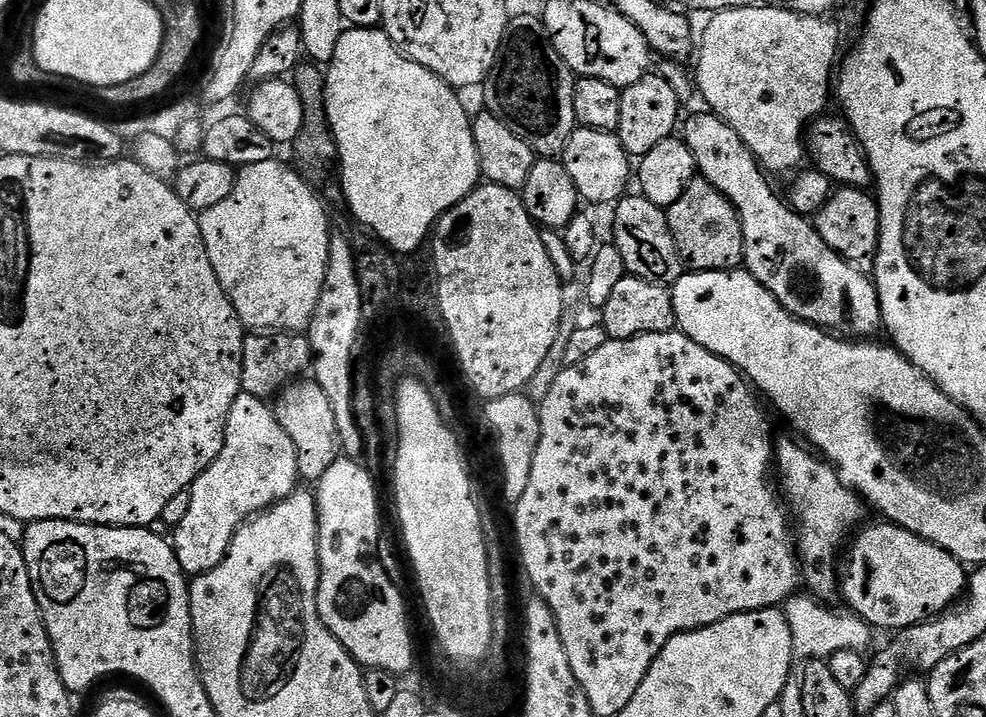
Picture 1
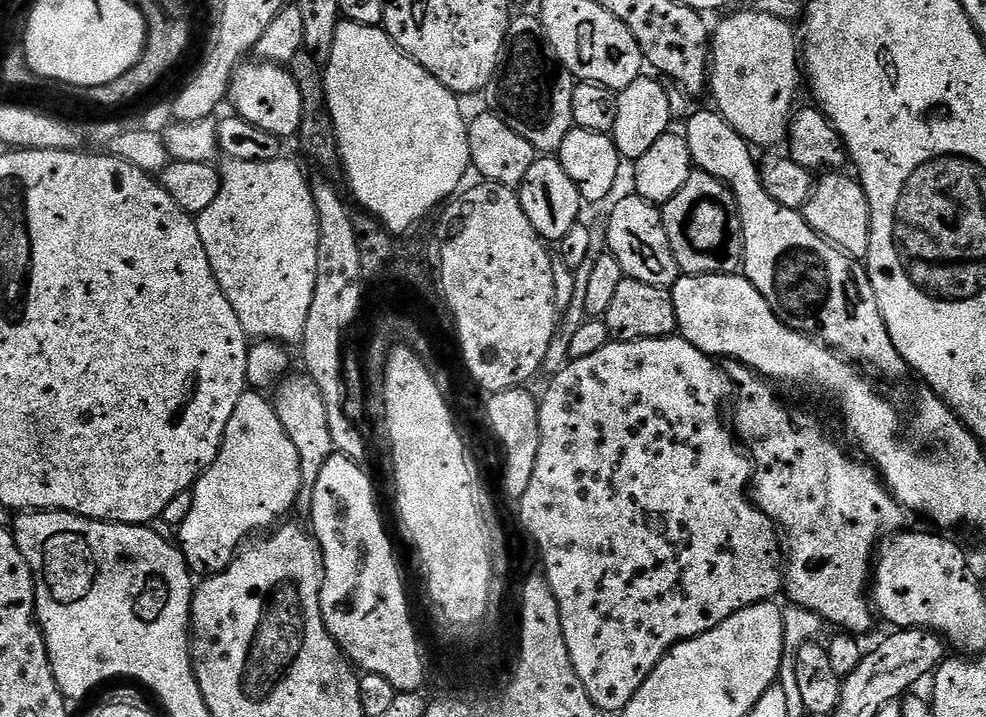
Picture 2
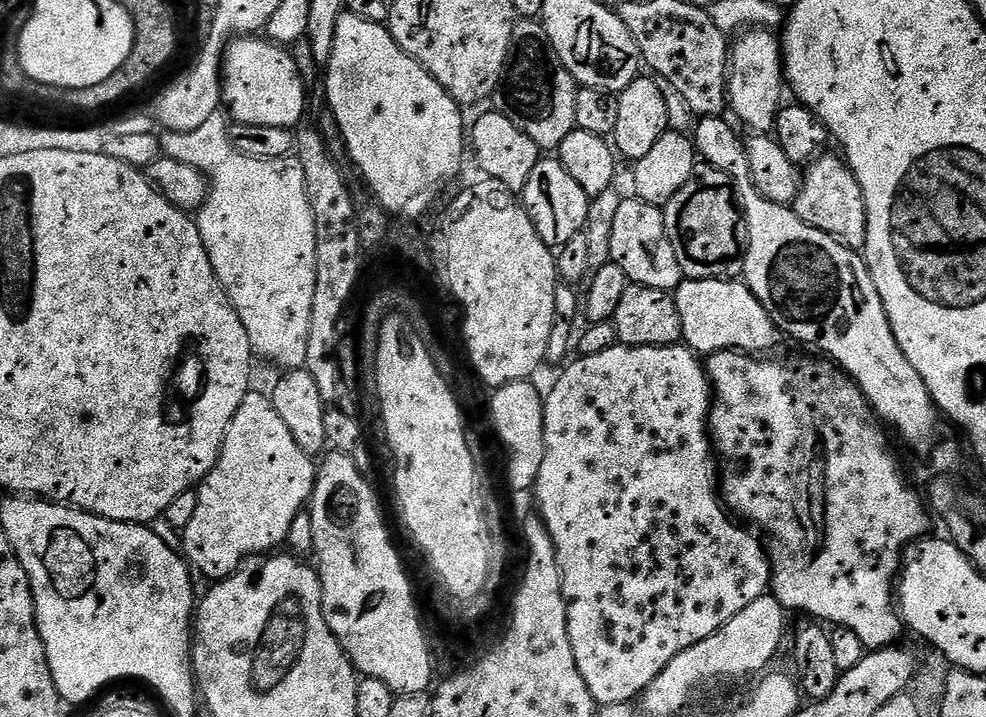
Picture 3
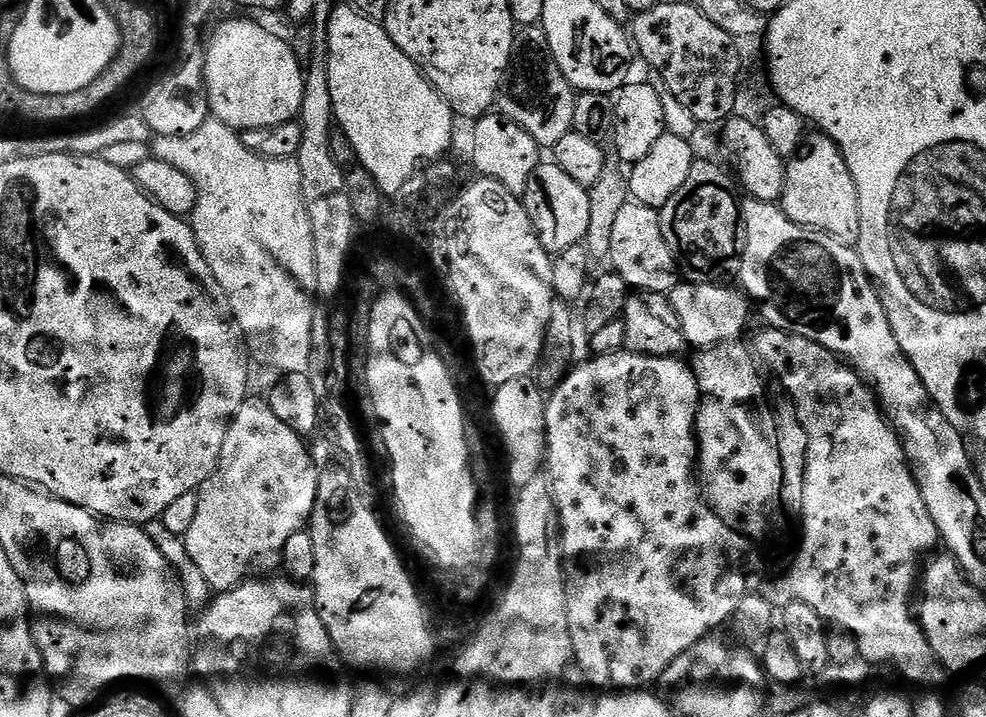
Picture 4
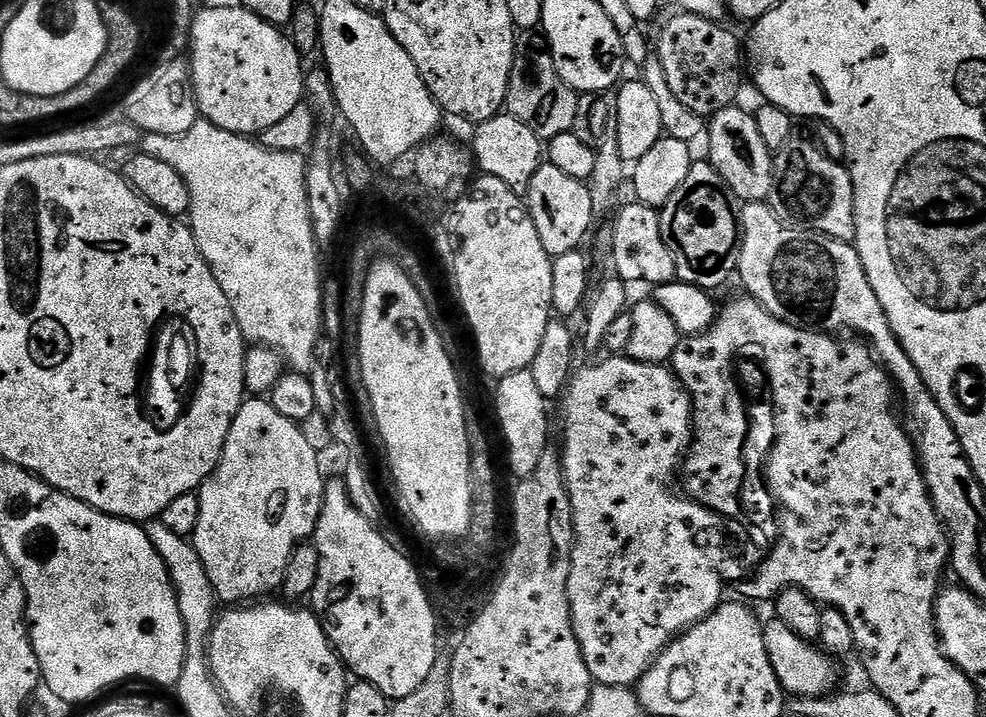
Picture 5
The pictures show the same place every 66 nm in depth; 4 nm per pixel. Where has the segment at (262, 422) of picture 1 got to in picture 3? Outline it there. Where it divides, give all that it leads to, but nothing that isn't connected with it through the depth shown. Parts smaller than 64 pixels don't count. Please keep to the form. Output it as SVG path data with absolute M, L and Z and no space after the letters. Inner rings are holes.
M249 390L226 430L214 470L210 470L207 478L195 489L198 507L194 509L194 518L190 518L190 526L182 529L182 552L187 563L197 573L200 571L209 576L209 581L219 582L238 571L249 558L279 549L276 547L285 543L294 518L311 501L318 471L312 462L313 457L298 446L271 399L265 393L263 396L256 390Z

